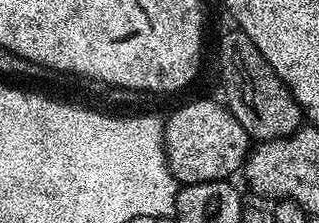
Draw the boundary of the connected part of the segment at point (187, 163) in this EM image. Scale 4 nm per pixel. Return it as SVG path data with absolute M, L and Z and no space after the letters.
M221 100L190 101L164 121L166 161L182 185L225 181L243 168L252 148L252 138L240 127L236 115Z

